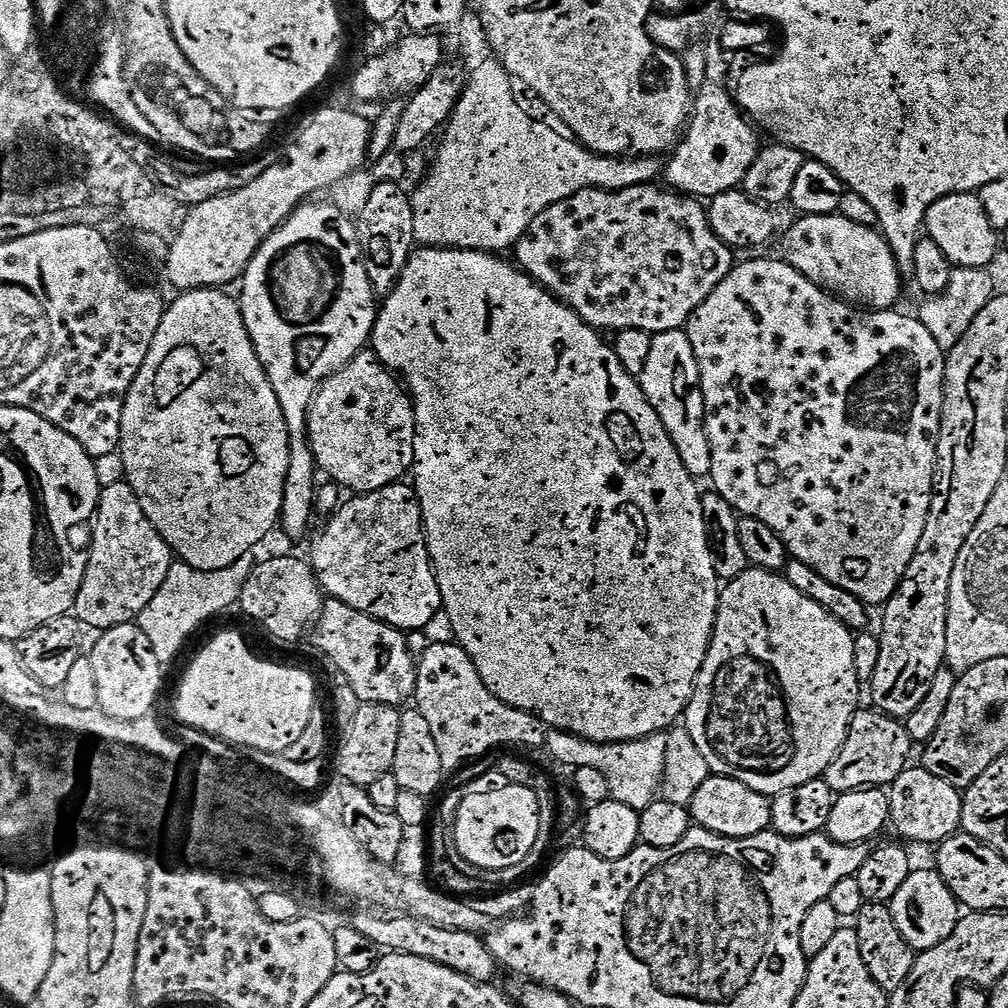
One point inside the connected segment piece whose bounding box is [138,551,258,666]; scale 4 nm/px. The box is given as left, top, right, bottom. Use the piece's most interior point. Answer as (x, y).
(189, 597)

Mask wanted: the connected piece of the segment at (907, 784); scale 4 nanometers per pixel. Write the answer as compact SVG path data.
M909 766L904 773L890 785L890 817L891 827L897 828L902 835L918 844L939 845L941 840L948 840L961 831L960 819L963 814L964 798L961 789L950 786L950 782L942 782L942 778L934 778L923 766Z

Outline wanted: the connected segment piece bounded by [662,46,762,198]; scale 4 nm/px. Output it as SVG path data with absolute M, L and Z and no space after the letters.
M712 46L708 48L708 57L706 58L706 78L704 79L704 85L698 89L698 93L695 95L694 113L691 115L689 128L683 139L681 139L679 144L675 147L674 153L676 152L676 154L673 156L672 162L669 166L667 164L662 172L663 179L668 179L665 180L667 187L671 188L673 192L683 192L685 196L695 196L697 198L705 198L704 196L706 196L706 198L713 198L726 191L739 189L744 183L746 174L750 174L750 166L754 166L754 162L760 153L762 141L760 141L759 134L761 135L761 133L758 131L757 125L746 115L744 109L737 104L733 89L730 87L730 80L728 84L728 68L724 65L724 59L726 59L726 53L720 46Z

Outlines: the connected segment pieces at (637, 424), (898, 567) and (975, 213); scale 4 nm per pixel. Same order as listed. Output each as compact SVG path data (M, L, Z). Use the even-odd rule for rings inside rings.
M417 247L406 262L392 291L383 297L376 314L376 325L372 327L370 337L371 351L376 353L376 357L388 367L389 372L399 377L412 398L416 415L416 437L414 438L414 462L410 476L414 481L416 497L422 510L424 533L428 539L428 553L432 559L432 569L438 578L443 615L445 617L448 615L448 624L452 627L453 634L456 635L453 636L455 643L464 647L466 654L470 654L482 682L486 682L488 689L502 702L534 713L549 729L571 732L572 735L580 736L583 740L593 740L599 744L621 744L627 740L641 740L656 732L667 733L688 709L696 679L702 670L702 662L706 662L706 654L712 641L712 631L716 625L716 615L720 605L722 581L716 577L714 570L712 543L708 540L708 527L704 517L702 488L696 485L699 484L697 477L691 476L686 470L686 466L682 466L682 458L678 456L678 450L674 446L662 418L658 418L654 406L650 406L646 394L640 389L639 379L631 376L626 370L626 366L618 360L615 347L609 341L607 344L603 340L605 337L597 329L591 328L569 304L553 296L548 289L533 280L527 272L517 267L511 259L508 261L503 260L504 258L500 254L475 252L469 248Z
M783 259L748 260L745 264L737 263L733 267L732 273L708 295L706 302L702 302L702 306L698 306L698 310L688 319L686 325L690 344L694 346L694 354L698 358L700 381L704 390L704 405L708 408L708 437L712 446L711 487L719 492L722 498L726 498L726 502L730 502L730 506L736 509L741 517L757 519L770 526L780 536L782 542L785 543L791 559L806 562L806 566L818 570L818 574L822 574L822 578L830 578L830 582L834 582L834 586L842 586L842 590L854 594L859 600L864 601L869 606L875 606L875 604L883 606L896 593L896 587L902 582L902 578L906 574L906 570L918 550L918 542L922 542L924 531L928 525L928 519L932 517L932 502L938 491L940 427L944 424L944 366L946 363L946 352L945 349L938 346L938 342L934 342L930 330L926 330L926 326L919 318L915 315L903 316L898 311L861 310L859 307L845 302L839 296L820 288L818 284L815 284L810 278L792 268Z
M959 192L938 198L938 202L930 206L923 227L928 228L927 239L938 242L938 250L942 250L948 261L958 268L987 269L1000 252L1001 233L986 216L986 206L982 206L975 192Z

